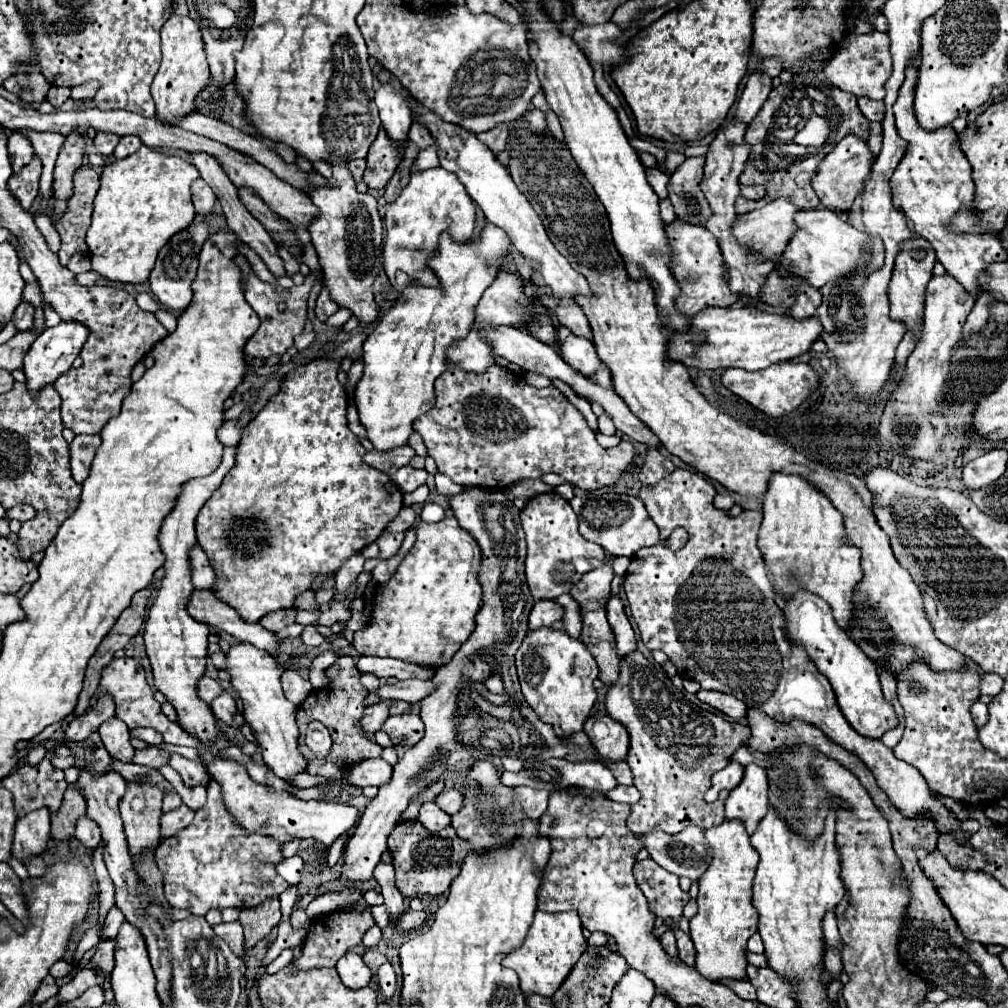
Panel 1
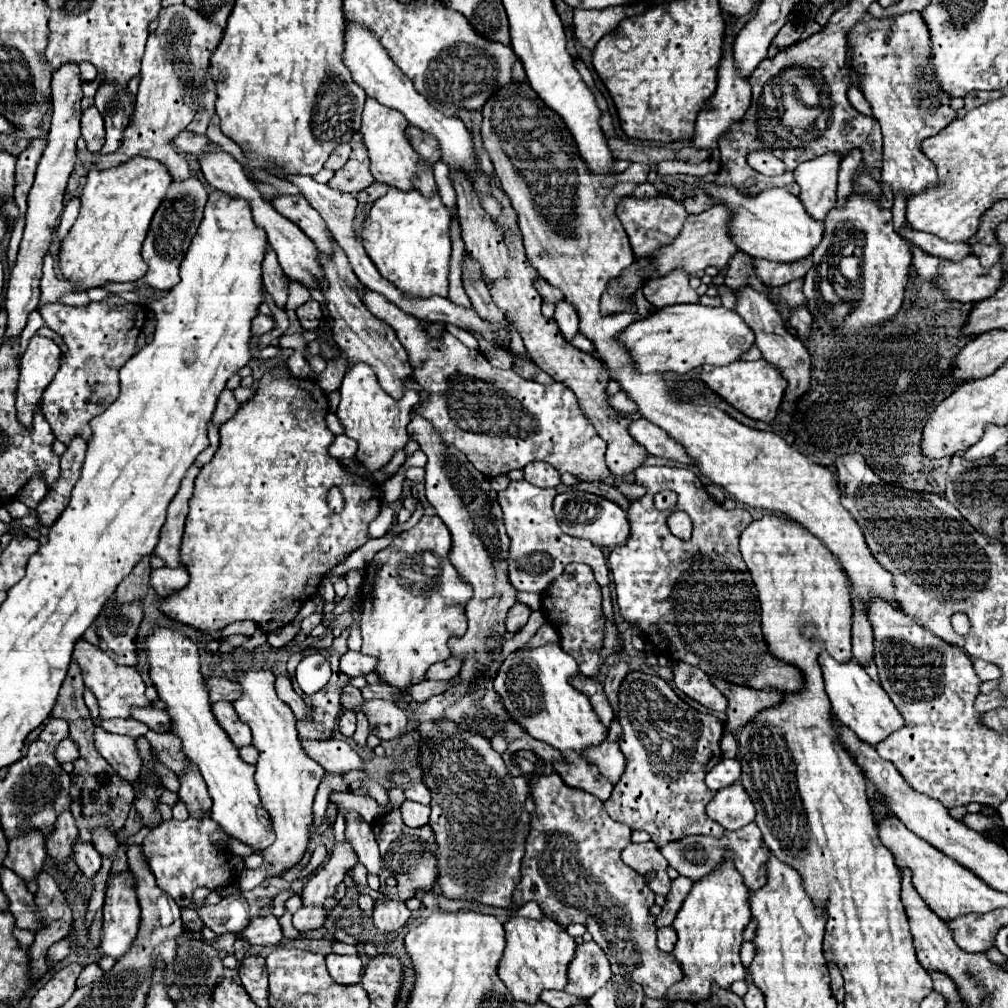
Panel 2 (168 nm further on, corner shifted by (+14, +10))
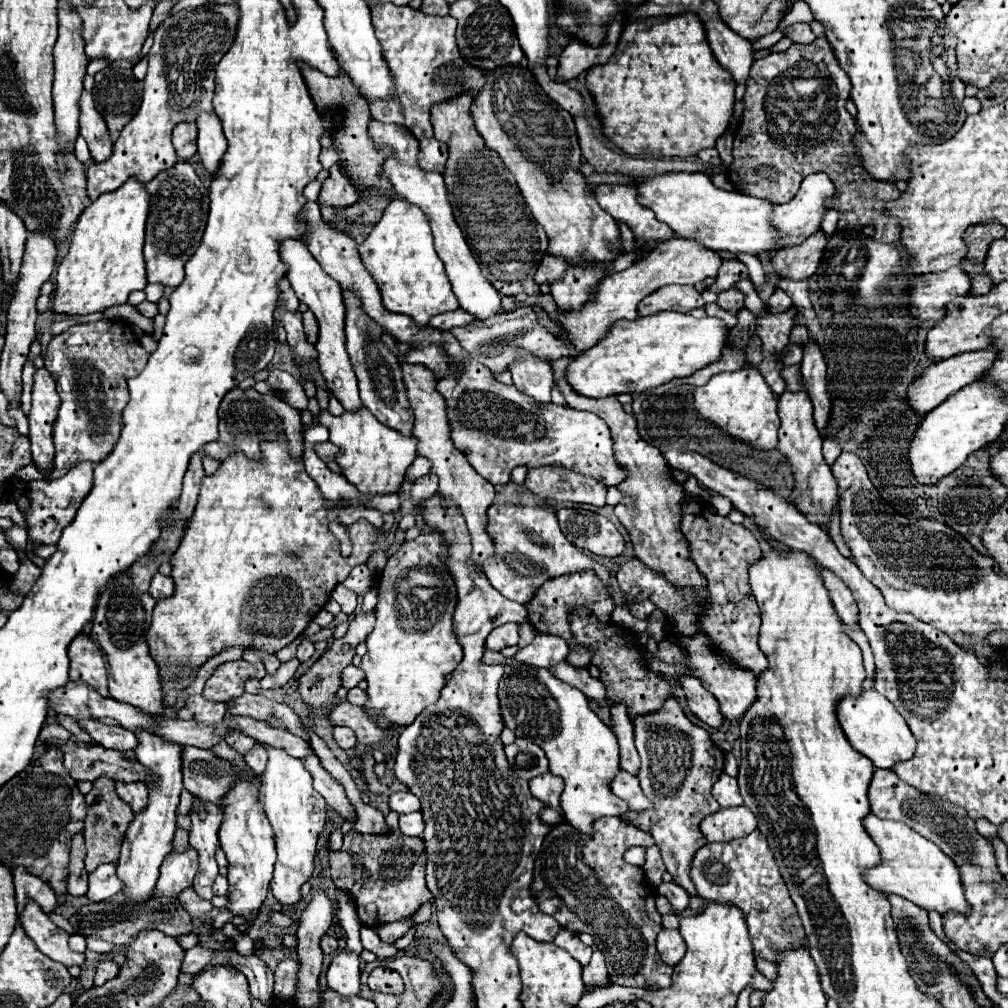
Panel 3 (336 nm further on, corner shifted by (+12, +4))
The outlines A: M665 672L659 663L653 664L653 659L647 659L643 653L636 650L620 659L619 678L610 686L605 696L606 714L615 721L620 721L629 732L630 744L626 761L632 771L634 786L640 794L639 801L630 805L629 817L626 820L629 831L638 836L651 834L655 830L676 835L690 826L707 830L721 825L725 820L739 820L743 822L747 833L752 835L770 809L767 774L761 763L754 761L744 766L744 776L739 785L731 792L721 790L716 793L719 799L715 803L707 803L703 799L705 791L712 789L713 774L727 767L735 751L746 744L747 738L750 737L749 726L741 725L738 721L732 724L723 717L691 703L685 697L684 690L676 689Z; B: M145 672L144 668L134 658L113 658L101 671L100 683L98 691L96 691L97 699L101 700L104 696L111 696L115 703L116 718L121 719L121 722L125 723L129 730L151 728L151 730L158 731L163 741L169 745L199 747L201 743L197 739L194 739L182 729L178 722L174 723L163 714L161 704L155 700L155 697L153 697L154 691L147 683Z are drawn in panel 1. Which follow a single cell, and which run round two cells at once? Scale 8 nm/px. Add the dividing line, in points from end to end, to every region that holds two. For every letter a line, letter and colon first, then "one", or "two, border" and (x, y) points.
A: two, border (730, 792), (726, 796), (723, 806), (723, 816), (726, 819)
B: one

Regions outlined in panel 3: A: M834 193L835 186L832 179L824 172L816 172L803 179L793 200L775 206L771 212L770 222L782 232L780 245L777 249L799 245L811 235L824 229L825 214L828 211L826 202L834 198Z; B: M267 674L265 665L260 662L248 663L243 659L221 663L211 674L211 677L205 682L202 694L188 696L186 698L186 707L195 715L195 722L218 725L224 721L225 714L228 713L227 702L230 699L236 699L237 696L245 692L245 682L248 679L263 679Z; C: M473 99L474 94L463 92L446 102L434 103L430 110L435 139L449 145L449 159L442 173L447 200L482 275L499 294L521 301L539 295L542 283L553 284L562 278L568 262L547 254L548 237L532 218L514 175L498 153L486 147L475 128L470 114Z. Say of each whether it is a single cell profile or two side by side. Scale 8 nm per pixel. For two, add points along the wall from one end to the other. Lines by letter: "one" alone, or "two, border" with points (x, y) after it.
A: one
B: two, border (202, 693), (204, 698), (221, 701), (225, 704)
C: two, border (546, 254), (538, 263), (533, 276), (533, 279), (539, 285)

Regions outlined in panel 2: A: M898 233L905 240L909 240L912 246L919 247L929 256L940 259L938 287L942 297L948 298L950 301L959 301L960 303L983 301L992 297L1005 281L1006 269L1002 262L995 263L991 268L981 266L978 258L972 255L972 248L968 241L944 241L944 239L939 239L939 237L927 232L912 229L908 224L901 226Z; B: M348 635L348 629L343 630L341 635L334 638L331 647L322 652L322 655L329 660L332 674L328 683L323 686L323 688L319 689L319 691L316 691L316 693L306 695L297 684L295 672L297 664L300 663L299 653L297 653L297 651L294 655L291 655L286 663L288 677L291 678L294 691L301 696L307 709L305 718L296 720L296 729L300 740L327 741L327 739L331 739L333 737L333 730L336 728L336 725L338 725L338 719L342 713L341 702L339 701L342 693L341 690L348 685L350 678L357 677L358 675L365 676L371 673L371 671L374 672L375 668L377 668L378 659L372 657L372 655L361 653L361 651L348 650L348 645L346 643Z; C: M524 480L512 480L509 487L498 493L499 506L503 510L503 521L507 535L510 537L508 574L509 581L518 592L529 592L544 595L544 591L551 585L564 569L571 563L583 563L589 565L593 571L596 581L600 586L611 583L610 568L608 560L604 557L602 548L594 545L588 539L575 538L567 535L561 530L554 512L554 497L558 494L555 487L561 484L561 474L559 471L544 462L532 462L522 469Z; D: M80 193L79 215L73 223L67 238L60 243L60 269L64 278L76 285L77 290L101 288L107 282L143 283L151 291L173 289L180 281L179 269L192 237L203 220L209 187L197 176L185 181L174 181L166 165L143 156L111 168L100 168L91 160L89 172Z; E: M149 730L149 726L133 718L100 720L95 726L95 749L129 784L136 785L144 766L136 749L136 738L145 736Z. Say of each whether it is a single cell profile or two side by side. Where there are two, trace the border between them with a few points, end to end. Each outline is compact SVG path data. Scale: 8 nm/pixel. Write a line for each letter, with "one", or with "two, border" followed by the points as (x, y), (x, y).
A: two, border (971, 254), (961, 260), (940, 260)
B: two, border (348, 650), (339, 658), (339, 668), (349, 678)
C: two, border (524, 480), (537, 486), (554, 488)
D: two, border (172, 180), (164, 199), (150, 220), (141, 245), (140, 254), (147, 266), (141, 281)
E: two, border (98, 722), (109, 731), (126, 734), (135, 738)

